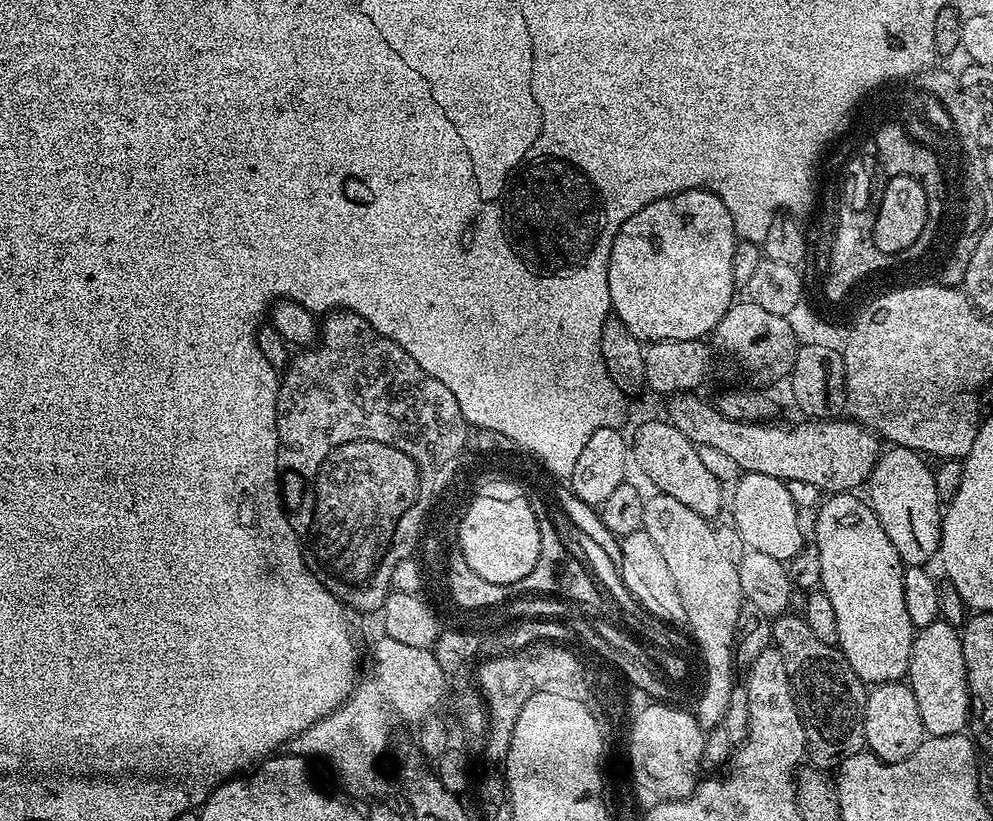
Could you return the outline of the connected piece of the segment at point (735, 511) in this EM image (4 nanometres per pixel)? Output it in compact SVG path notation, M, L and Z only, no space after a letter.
M743 473L730 496L730 511L747 549L785 562L804 545L799 509L788 493L785 481L766 474Z

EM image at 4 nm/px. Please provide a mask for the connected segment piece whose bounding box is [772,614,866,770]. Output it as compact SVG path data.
M785 614L772 622L772 643L786 662L792 697L806 734L811 763L825 770L839 769L841 762L865 751L864 697L866 685L854 674L839 647L822 642L805 622L803 615Z

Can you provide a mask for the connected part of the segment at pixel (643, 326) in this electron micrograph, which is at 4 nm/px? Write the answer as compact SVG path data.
M691 188L685 192L676 192L672 196L663 196L660 200L650 202L638 214L626 218L622 222L620 232L614 238L612 249L610 250L610 262L608 263L608 281L610 282L610 298L612 299L612 312L634 334L641 342L651 342L654 340L699 340L715 333L718 322L728 313L728 309L734 303L732 292L737 291L734 282L734 270L730 270L730 262L734 259L734 246L738 237L736 227L730 218L730 210L726 210L726 205L722 203L722 198L718 194L709 192L702 188Z

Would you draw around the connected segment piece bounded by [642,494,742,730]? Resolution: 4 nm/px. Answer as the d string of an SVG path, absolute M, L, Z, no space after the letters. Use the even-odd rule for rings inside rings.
M652 494L644 501L643 532L654 538L659 552L674 574L674 586L682 597L682 616L688 619L688 628L694 648L704 659L704 693L694 707L694 715L700 727L709 730L723 725L724 715L730 703L734 685L734 649L736 627L742 597L738 567L730 558L725 558L714 539L712 524L699 516L690 506L663 494Z

